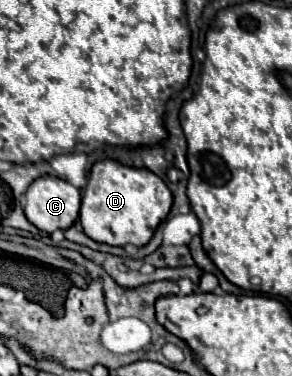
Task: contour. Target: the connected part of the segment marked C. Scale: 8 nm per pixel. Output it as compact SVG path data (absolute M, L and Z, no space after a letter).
M56 176L36 178L26 190L26 218L42 232L68 230L80 214L80 190Z

